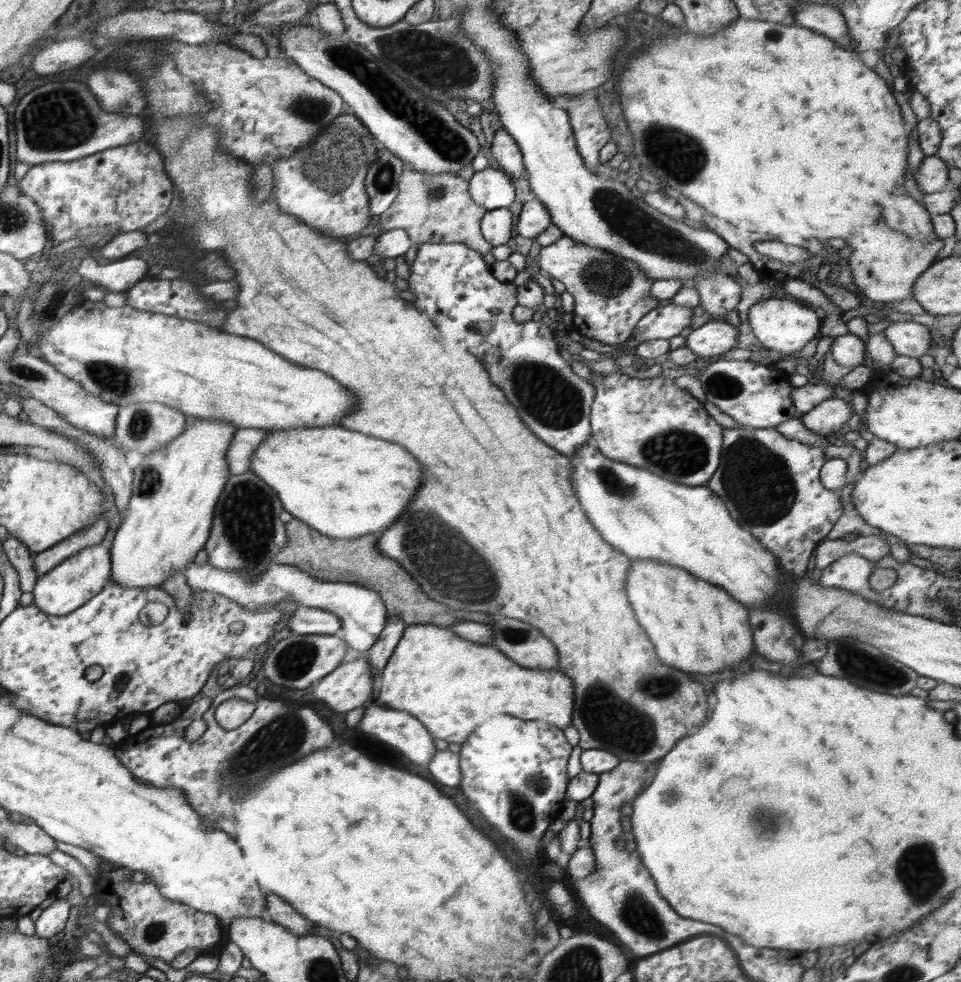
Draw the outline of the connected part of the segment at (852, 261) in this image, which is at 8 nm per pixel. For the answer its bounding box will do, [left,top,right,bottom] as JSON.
[846,224,944,302]

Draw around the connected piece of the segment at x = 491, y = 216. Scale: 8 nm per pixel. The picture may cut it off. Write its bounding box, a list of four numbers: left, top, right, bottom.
[480,208,514,246]

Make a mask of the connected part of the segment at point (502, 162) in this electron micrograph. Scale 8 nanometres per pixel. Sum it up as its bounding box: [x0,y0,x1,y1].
[491,129,526,178]

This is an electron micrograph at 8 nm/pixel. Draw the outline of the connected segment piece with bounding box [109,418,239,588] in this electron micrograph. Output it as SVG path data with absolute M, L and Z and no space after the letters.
M198 418L165 447L143 456L140 465L133 470L132 497L127 515L113 540L113 574L109 582L113 579L122 587L161 587L170 575L186 572L186 565L204 549L210 536L214 509L231 476L225 459L226 450L238 430L229 422Z

